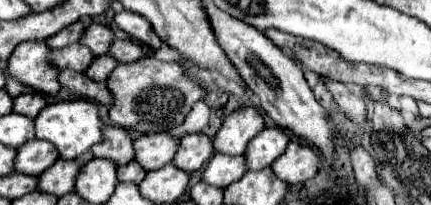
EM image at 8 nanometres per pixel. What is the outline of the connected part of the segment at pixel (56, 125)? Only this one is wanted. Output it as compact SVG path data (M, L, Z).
M71 99L71 101L51 103L35 117L37 139L55 143L61 159L77 159L85 151L89 151L95 143L101 143L103 141L101 129L103 129L103 121L99 119L99 107L97 103L89 99Z

